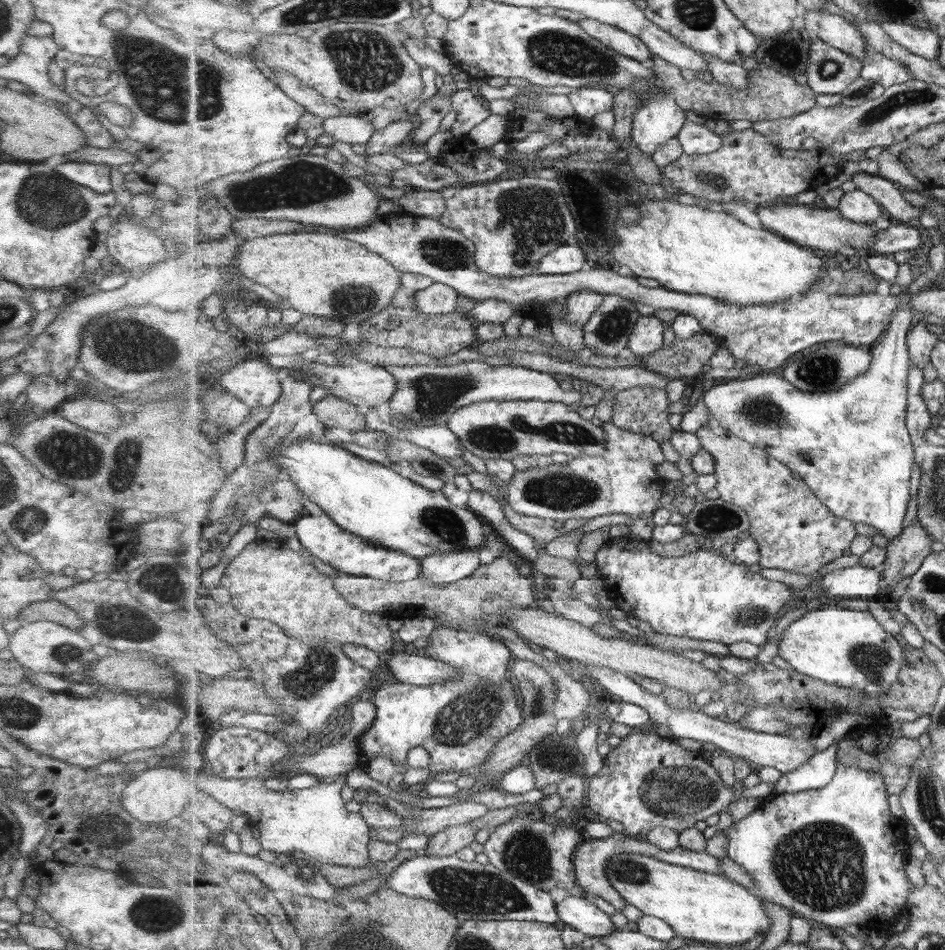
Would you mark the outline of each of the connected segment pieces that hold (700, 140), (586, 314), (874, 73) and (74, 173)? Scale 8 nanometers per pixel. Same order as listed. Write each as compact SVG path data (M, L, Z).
M689 121L676 136L685 153L690 155L705 155L717 152L722 147L722 136L709 131L703 124Z
M579 290L579 292L571 294L566 300L566 309L569 310L569 315L564 320L566 325L583 329L593 314L601 307L605 301L605 296L605 294L591 292L591 290Z
M878 56L865 64L860 75L860 82L879 83L885 90L895 84L905 84L914 79L906 64L901 64L892 58Z
M67 162L57 164L54 171L79 186L93 190L97 194L111 191L109 171L111 167L87 162Z

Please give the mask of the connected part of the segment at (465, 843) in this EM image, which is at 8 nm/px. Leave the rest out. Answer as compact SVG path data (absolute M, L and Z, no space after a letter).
M469 823L451 826L431 837L422 853L429 856L456 855L475 842L475 834L478 830L473 829L473 825Z

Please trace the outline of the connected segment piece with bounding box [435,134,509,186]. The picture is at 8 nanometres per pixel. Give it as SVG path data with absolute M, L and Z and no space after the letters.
M459 135L441 146L439 158L444 166L457 171L462 179L455 186L467 186L499 178L509 166L501 160L489 155L489 147L477 146L470 137Z

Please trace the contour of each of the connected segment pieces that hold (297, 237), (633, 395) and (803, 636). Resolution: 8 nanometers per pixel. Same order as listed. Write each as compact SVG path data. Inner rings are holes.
M332 231L274 234L245 241L237 254L236 269L251 281L267 287L275 295L279 294L285 306L303 312L304 316L321 316L343 323L361 324L383 312L389 304L393 304L393 297L404 281L385 257Z
M649 385L625 389L615 396L611 421L629 432L652 436L660 444L671 442L675 431L669 424L669 404L665 389Z
M833 602L793 621L782 632L778 650L778 656L787 661L795 671L829 684L861 689L861 692L869 695L884 693L899 680L905 654L904 646L895 640L895 635L887 632L869 611L842 609Z

